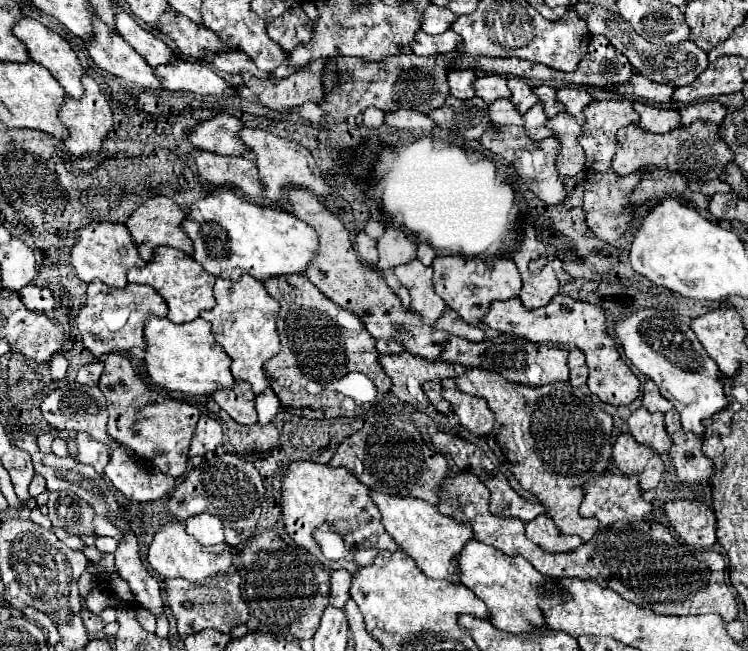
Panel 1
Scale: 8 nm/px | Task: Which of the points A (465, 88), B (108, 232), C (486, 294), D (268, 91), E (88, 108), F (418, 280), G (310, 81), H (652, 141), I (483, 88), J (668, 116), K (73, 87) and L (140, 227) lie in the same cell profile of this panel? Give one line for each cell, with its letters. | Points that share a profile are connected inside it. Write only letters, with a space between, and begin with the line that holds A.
A
B
C
D G
E
F
H
I
J
K
L

